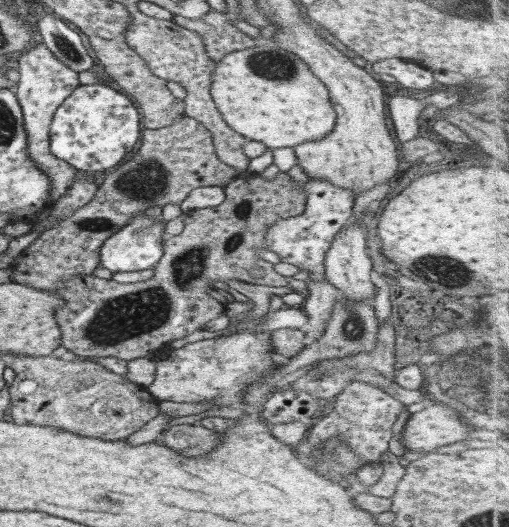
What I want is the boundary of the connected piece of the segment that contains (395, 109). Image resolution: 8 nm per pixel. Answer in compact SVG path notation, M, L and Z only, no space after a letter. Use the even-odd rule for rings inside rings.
M405 91L388 98L389 118L400 143L407 142L419 134L417 116L427 103L426 100L416 99Z

